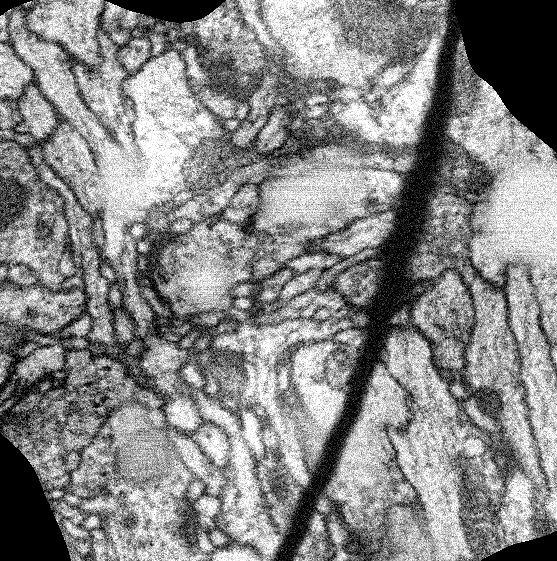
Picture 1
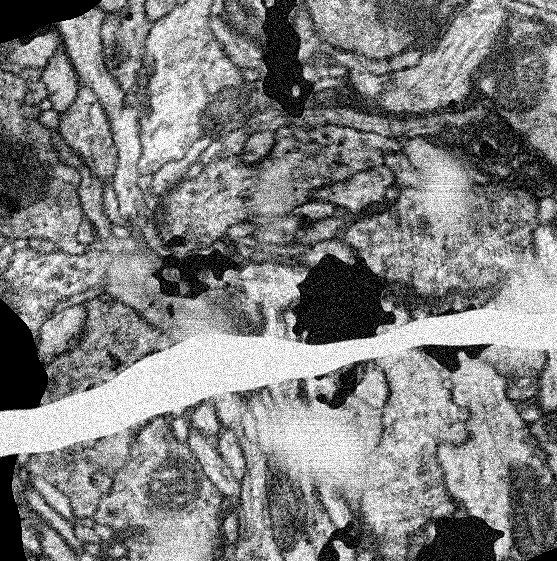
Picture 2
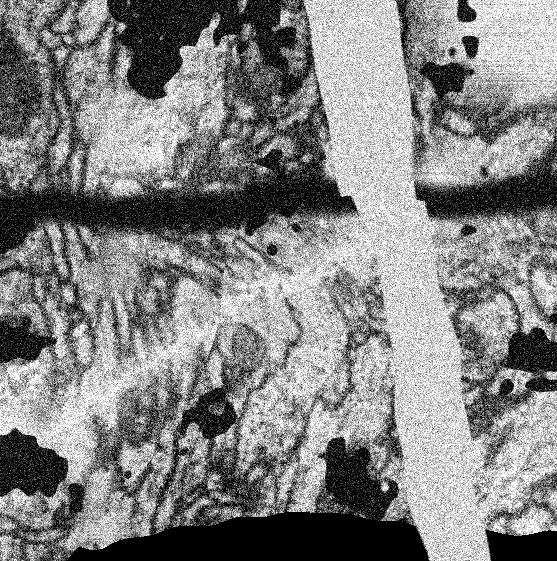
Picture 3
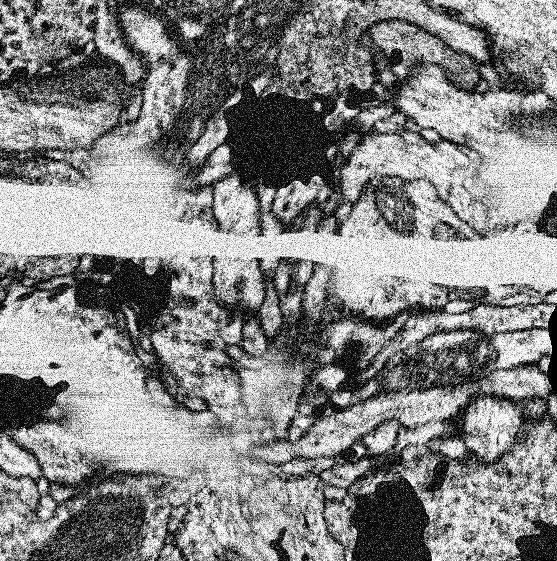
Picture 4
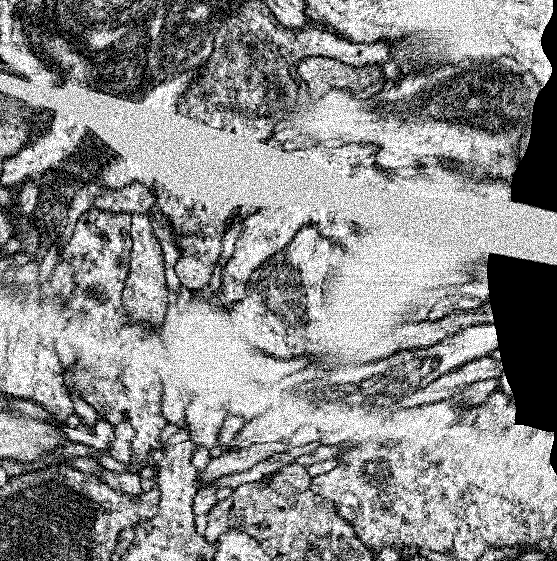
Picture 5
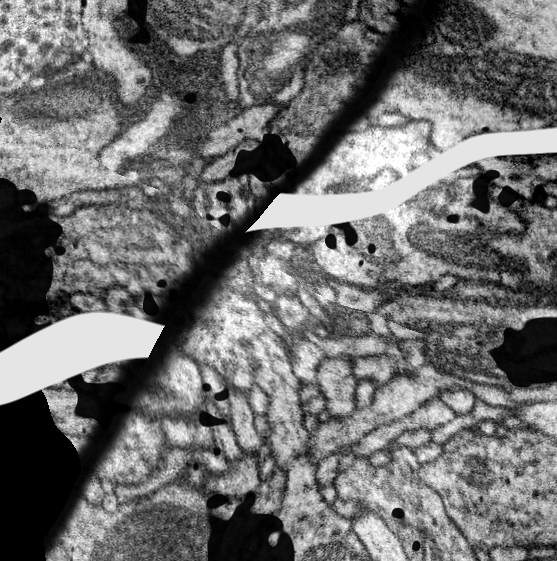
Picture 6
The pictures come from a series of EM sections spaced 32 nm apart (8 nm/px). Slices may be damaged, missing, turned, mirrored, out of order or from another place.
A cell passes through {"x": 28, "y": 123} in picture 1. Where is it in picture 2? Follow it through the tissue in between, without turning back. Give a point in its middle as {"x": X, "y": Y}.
{"x": 58, "y": 78}

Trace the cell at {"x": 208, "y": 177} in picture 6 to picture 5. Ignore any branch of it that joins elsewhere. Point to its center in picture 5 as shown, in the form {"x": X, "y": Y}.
{"x": 137, "y": 199}

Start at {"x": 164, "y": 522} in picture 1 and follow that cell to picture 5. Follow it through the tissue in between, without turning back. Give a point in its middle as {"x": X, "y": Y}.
{"x": 420, "y": 490}

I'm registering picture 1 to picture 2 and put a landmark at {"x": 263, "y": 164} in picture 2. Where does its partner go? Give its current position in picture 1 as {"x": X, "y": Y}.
{"x": 249, "y": 218}

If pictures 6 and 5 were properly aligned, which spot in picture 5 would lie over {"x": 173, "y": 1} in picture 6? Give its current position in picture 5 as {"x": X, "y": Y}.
{"x": 94, "y": 0}

